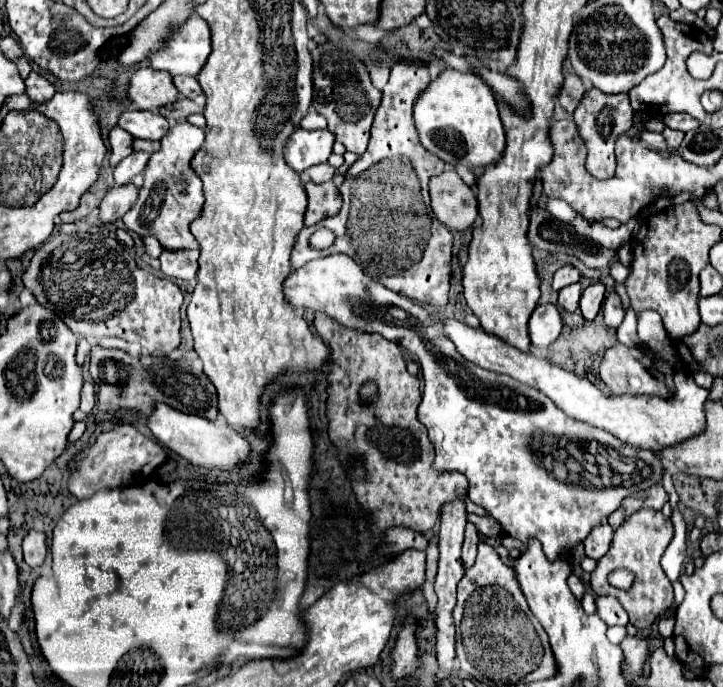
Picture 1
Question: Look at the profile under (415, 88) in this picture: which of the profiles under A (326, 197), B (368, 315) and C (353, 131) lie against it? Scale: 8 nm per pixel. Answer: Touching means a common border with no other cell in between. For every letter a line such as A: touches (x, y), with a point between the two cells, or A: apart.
A: touches (332, 215)
B: touches (366, 274)
C: touches (371, 124)

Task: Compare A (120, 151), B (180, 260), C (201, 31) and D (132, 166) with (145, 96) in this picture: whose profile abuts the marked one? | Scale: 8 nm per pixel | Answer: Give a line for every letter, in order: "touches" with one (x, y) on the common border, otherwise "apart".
A: apart
B: apart
C: touches (159, 69)
D: apart

